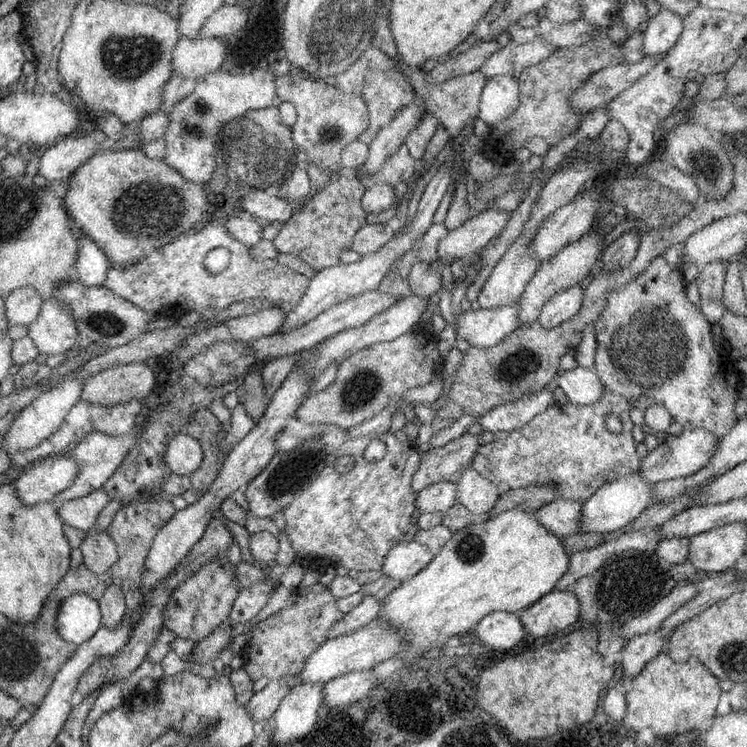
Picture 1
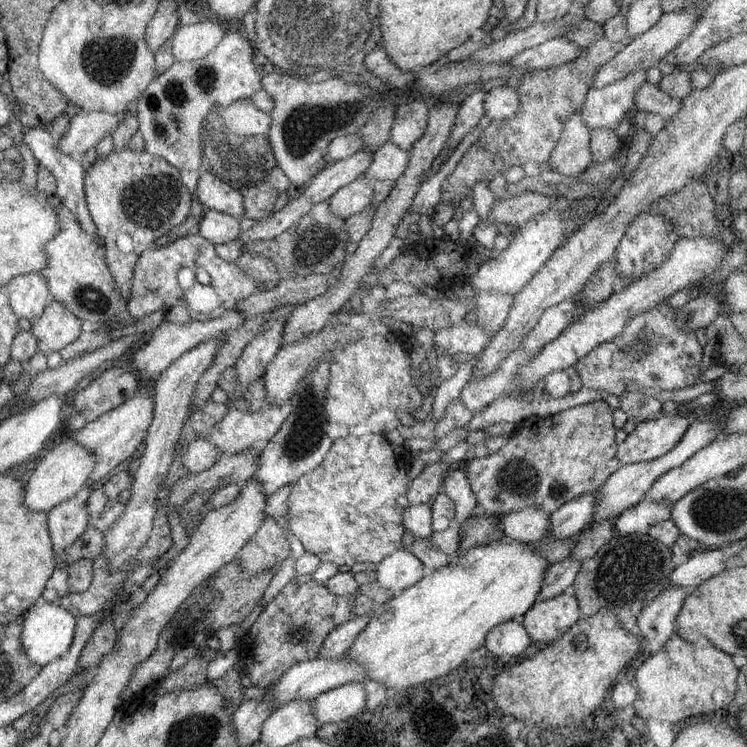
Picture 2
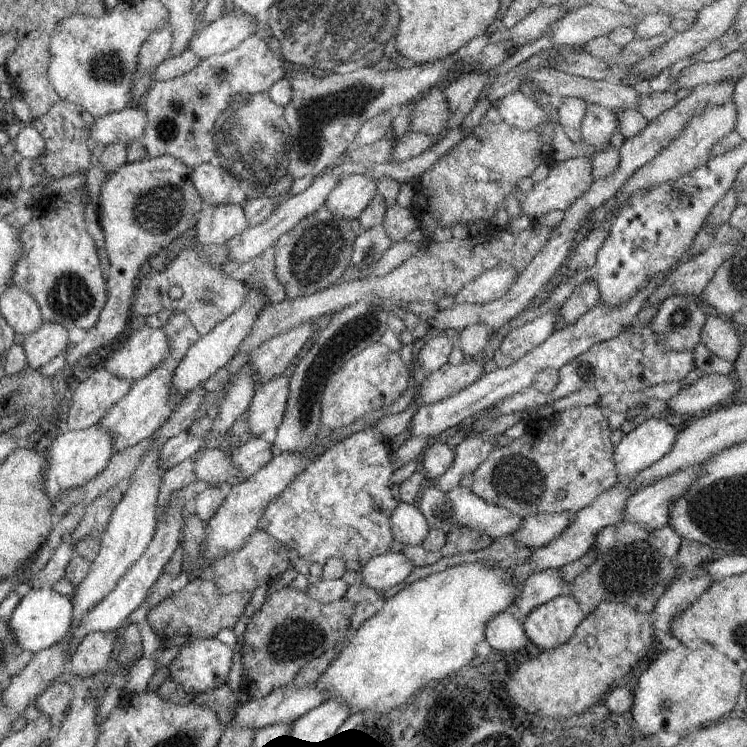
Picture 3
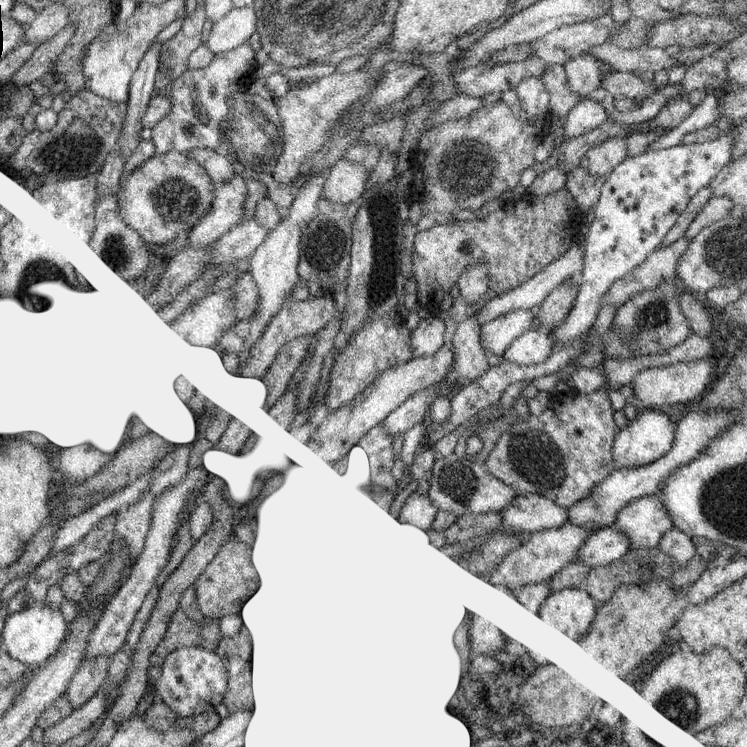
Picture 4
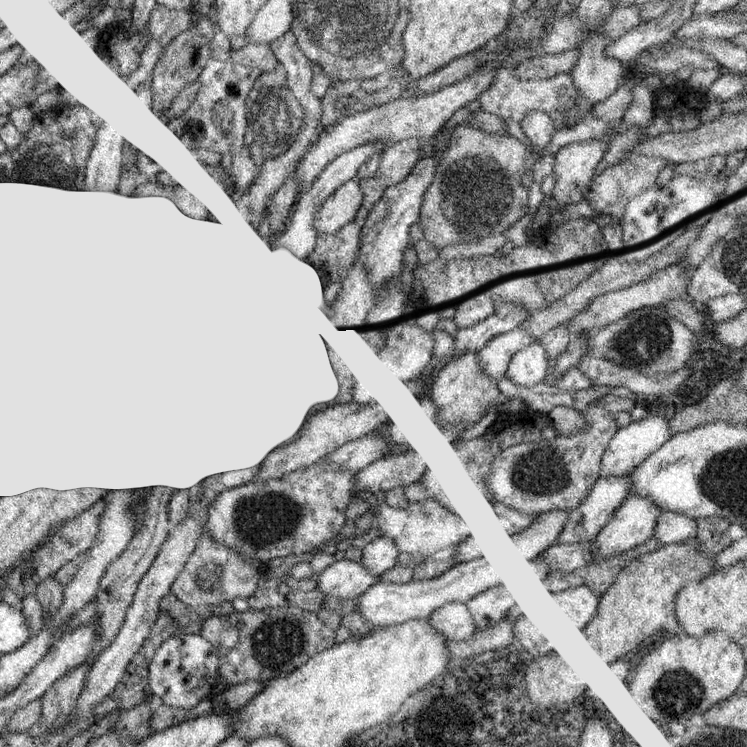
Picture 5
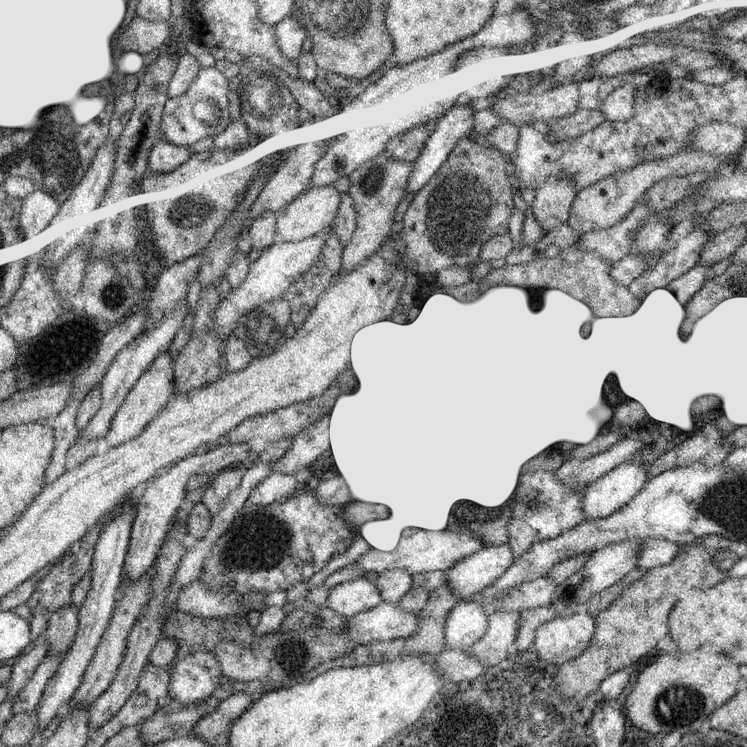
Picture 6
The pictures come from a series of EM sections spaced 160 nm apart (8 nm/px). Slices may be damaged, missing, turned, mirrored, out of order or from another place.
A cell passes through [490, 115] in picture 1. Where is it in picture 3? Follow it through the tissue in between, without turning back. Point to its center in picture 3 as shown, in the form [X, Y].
[520, 111]

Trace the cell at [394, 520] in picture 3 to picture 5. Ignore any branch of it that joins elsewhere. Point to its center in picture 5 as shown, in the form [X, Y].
[382, 555]

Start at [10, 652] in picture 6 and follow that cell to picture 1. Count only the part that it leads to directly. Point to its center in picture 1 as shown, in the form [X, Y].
[82, 617]

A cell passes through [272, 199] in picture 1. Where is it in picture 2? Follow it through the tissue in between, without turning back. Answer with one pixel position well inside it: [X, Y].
[216, 194]

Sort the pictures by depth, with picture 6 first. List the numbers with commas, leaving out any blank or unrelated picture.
6, 5, 4, 3, 2, 1

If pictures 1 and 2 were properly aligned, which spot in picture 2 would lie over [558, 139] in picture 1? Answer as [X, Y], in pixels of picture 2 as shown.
[553, 139]

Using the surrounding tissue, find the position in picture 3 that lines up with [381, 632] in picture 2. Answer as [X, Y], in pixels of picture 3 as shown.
[384, 633]

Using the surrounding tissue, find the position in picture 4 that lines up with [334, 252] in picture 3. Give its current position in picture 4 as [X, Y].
[348, 232]

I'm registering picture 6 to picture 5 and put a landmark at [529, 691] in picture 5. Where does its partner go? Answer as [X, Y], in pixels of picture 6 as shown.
[546, 698]

